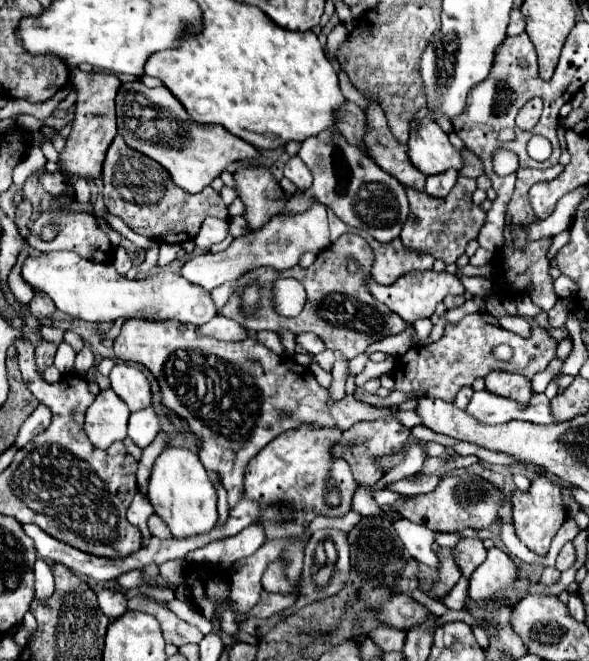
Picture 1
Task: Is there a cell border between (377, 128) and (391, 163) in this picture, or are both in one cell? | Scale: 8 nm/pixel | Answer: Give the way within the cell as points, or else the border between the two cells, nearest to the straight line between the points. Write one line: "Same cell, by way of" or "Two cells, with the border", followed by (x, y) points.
Same cell, by way of (389, 151)

